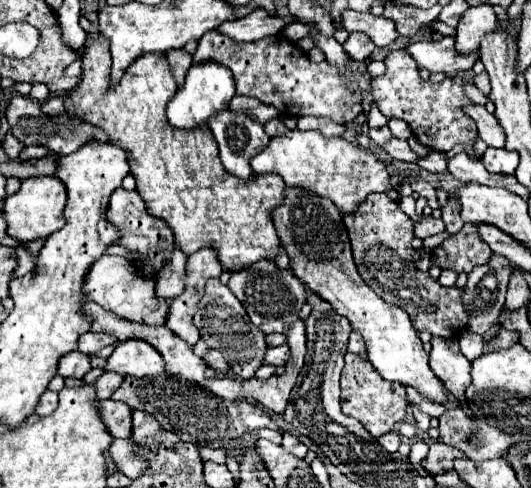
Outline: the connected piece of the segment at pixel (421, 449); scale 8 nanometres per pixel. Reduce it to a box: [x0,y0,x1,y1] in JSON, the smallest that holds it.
[408,439,428,465]

